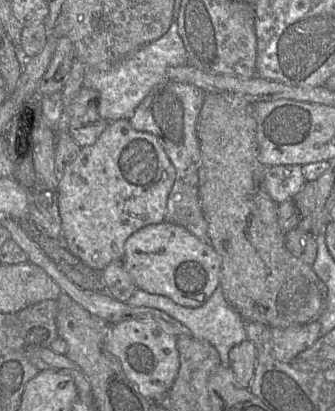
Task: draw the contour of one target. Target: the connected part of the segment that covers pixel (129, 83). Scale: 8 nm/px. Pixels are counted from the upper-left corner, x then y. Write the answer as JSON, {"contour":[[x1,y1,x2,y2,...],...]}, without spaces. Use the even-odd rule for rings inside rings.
{"contour":[[178,16,163,36,142,46,111,69,107,71,86,69,82,86,95,89,99,93,96,108,101,118,108,122,129,119,154,88,168,81,166,72,169,67,189,65,187,52,178,34,177,19]]}

